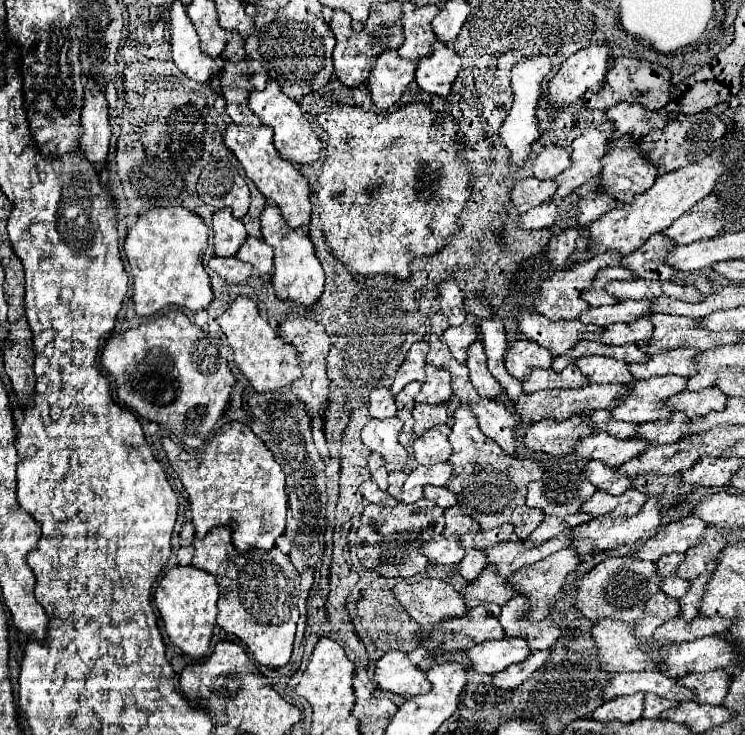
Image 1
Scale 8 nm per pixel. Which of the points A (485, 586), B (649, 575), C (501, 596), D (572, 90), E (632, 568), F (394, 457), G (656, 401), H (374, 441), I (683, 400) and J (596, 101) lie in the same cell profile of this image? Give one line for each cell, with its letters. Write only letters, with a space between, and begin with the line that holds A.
A C
B E
D
F H
G
I
J

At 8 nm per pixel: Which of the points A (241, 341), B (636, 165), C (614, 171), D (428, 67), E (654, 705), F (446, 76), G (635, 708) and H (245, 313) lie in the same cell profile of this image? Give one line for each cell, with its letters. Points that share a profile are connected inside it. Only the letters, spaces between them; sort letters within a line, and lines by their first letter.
A H
B C
D F
E
G

